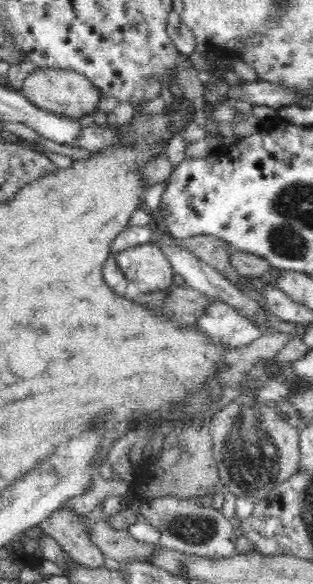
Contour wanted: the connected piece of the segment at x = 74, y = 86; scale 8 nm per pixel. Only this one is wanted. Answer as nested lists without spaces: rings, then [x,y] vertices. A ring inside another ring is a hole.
[[[35,69],[24,78],[21,93],[41,110],[73,120],[92,116],[102,97],[100,90],[86,76],[69,69]]]

